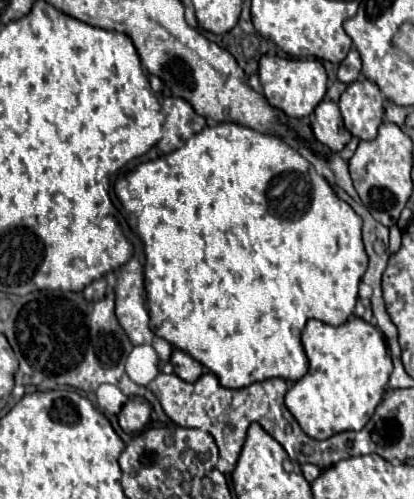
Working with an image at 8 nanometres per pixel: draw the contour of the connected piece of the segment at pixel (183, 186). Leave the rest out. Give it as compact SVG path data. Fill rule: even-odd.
M234 122L206 126L202 132L194 134L182 148L158 160L140 164L132 172L120 174L114 184L114 190L120 198L129 226L138 234L144 246L144 282L152 332L168 340L172 346L190 354L202 366L206 366L212 374L218 376L224 388L244 388L268 378L284 378L292 382L300 380L308 370L308 356L300 342L300 332L304 330L306 320L316 318L324 320L330 326L340 326L352 316L358 300L358 284L368 268L368 256L362 244L362 218L352 210L348 202L340 200L332 186L326 182L326 178L320 176L314 166L294 148L290 148L282 138L262 134L258 130Z

